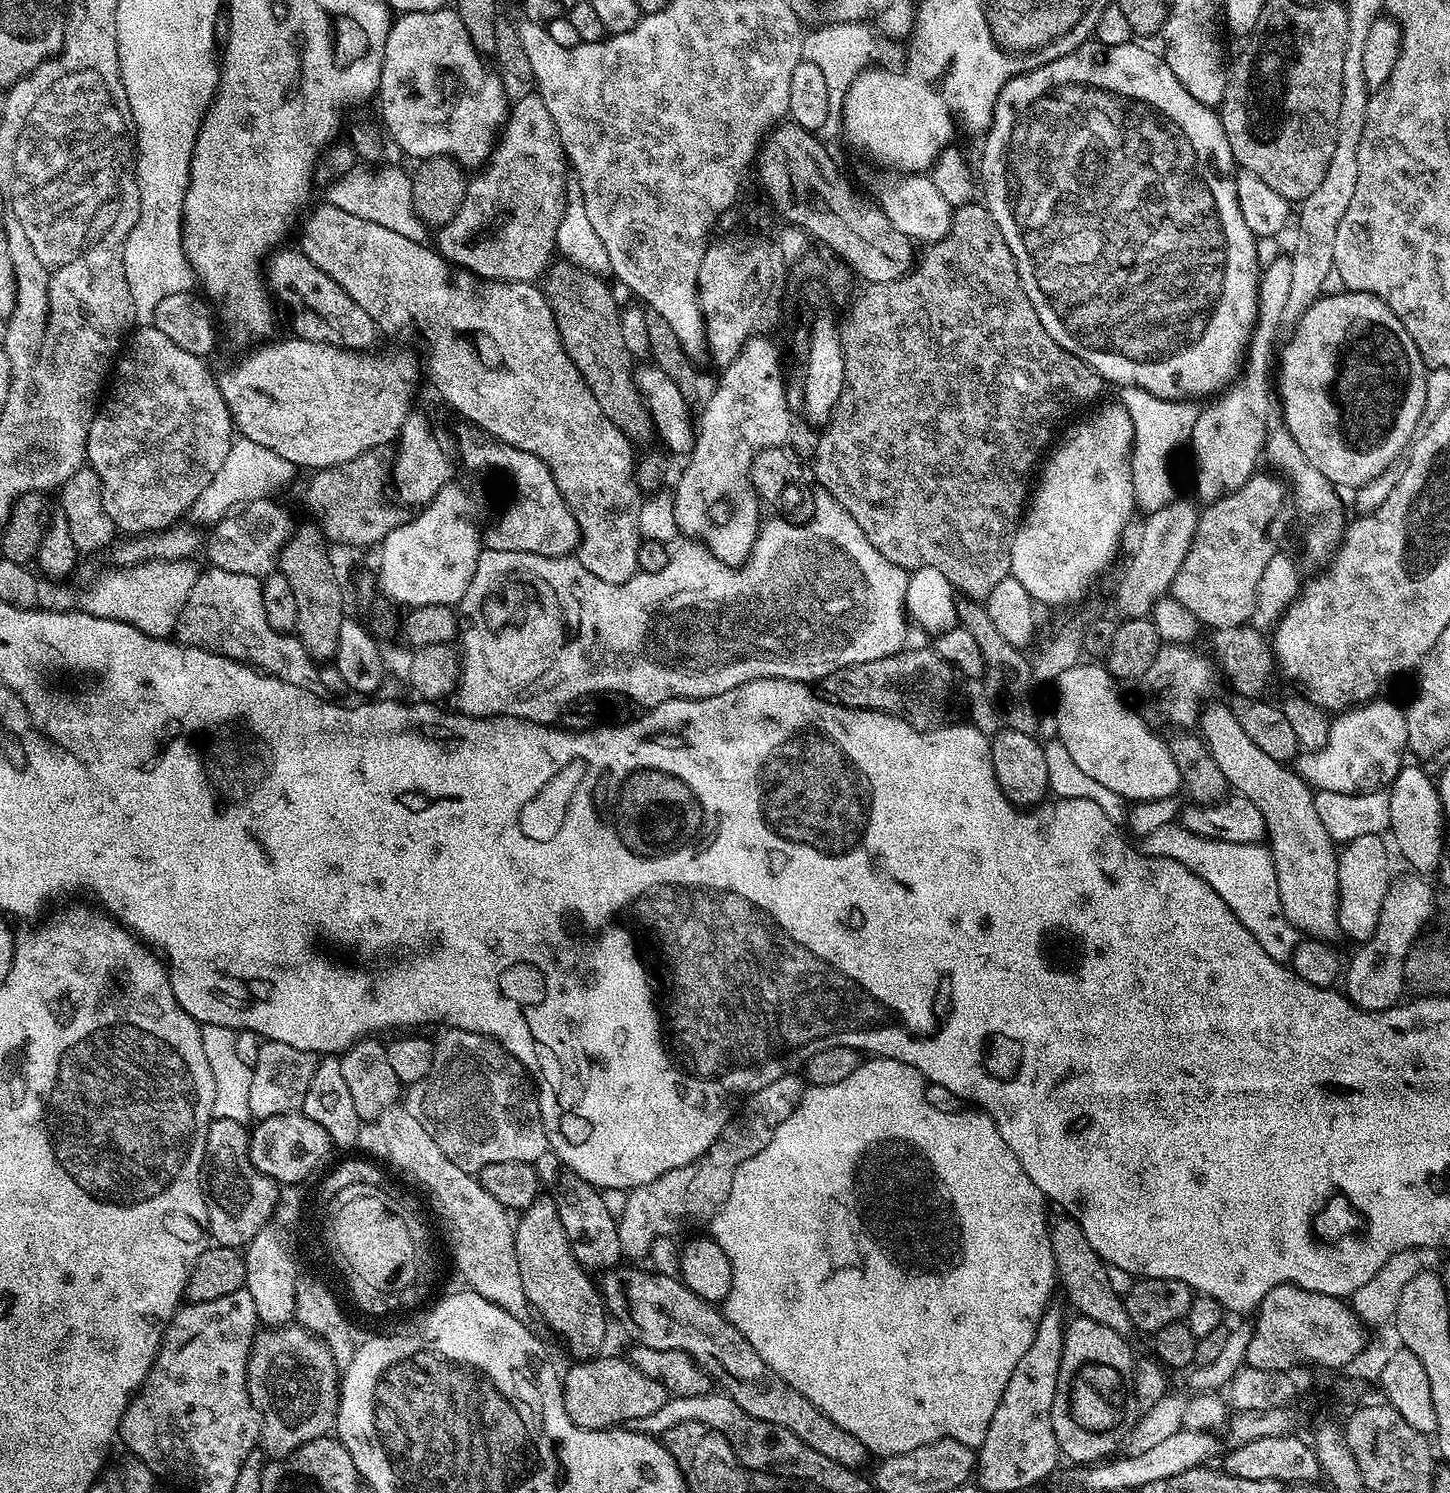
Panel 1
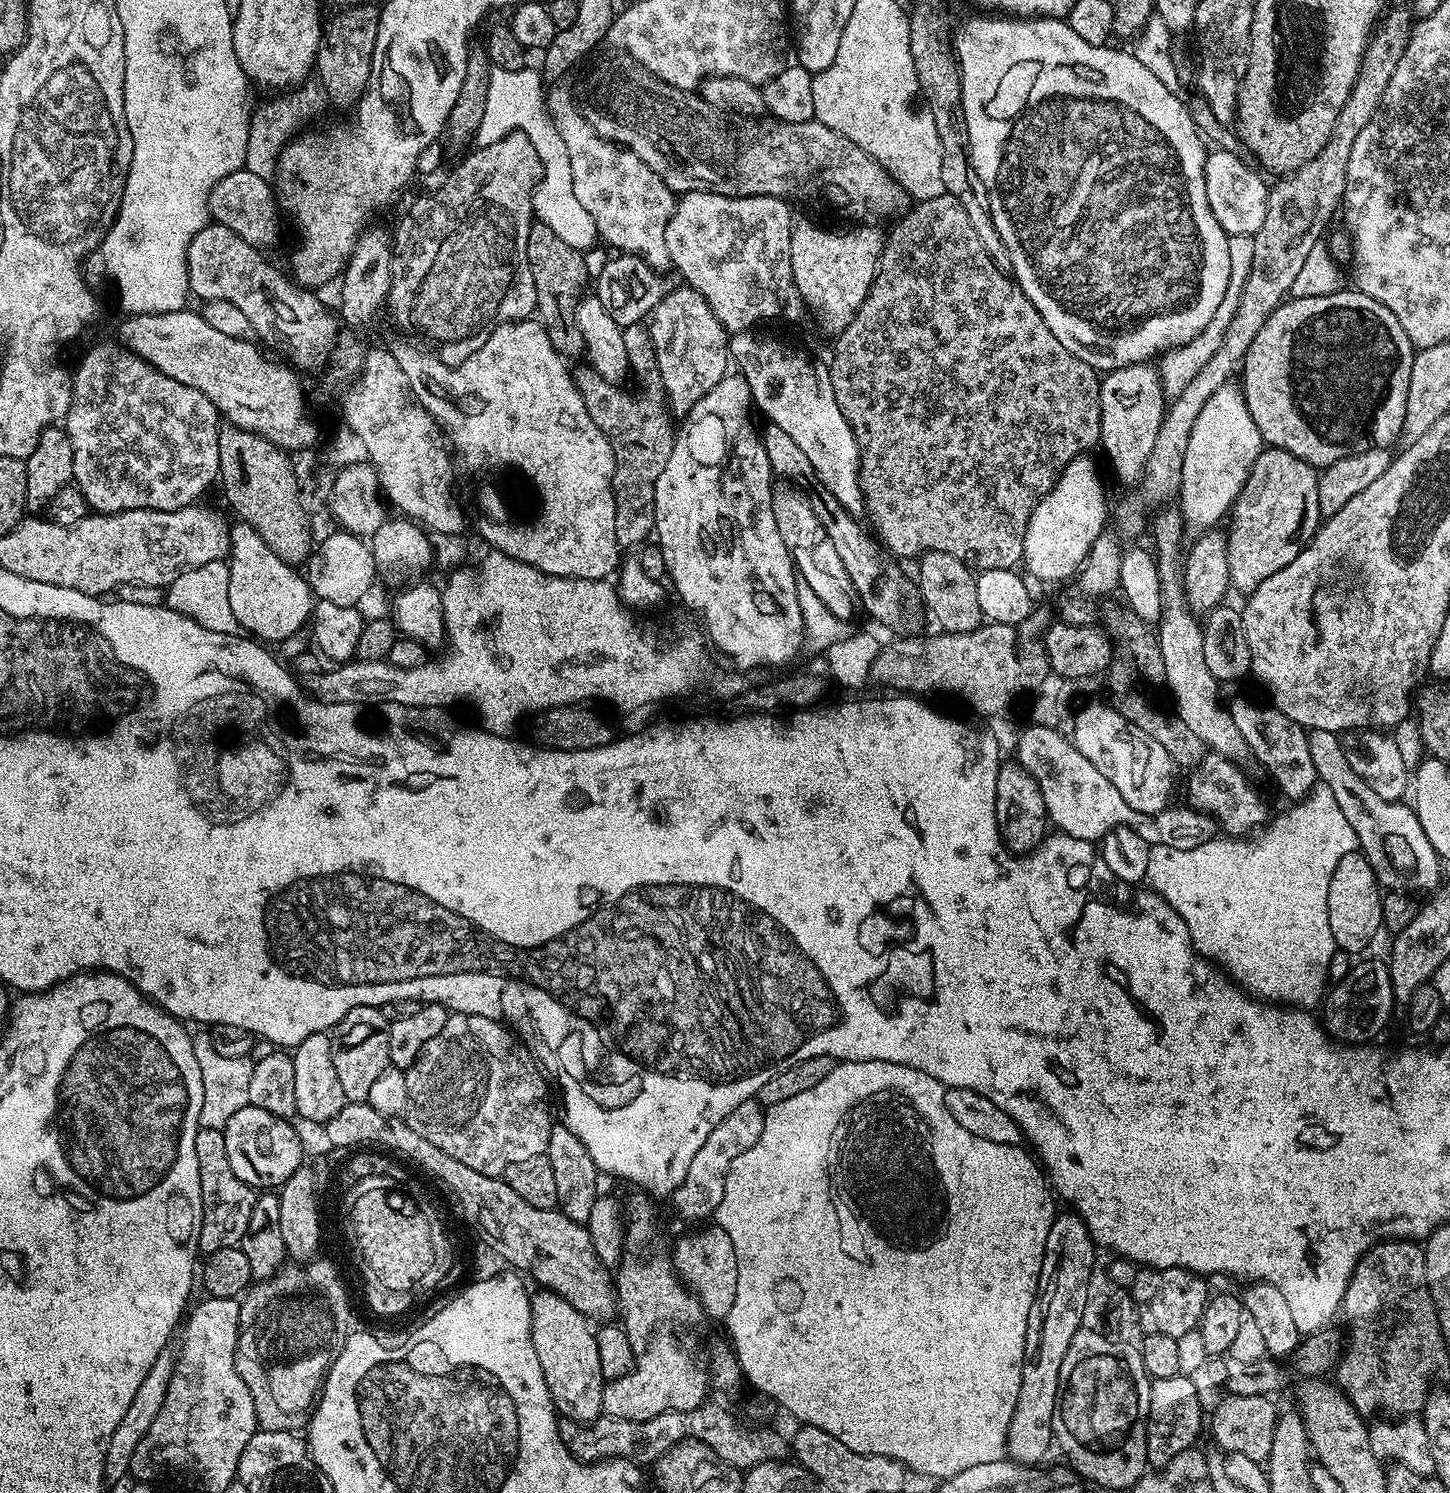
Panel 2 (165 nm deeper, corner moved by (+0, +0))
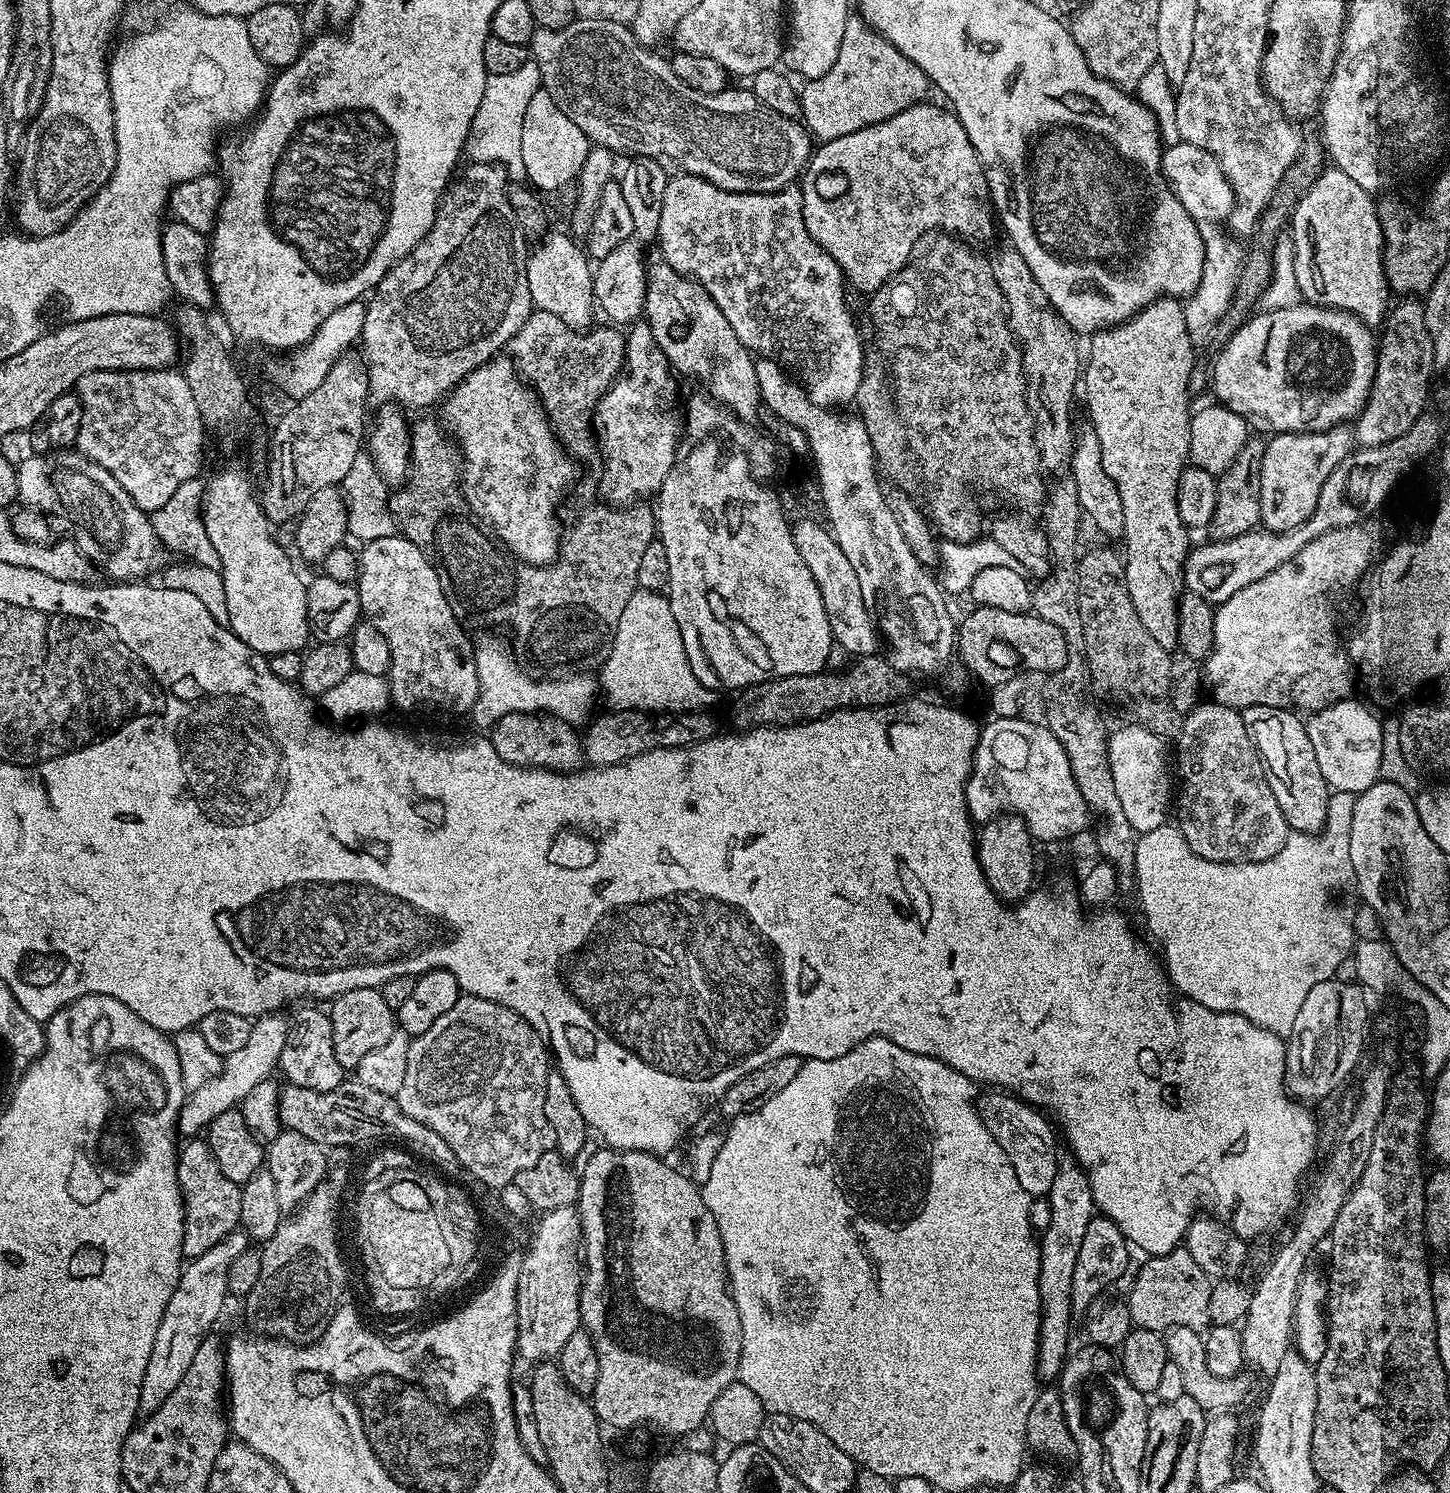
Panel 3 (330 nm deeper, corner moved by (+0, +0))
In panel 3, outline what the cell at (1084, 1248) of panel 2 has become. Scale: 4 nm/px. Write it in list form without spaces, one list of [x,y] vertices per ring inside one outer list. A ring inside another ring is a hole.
[[[1067,1150],[1061,1151],[1056,1157],[1056,1173],[1048,1191],[1046,1203],[1048,1203],[1048,1225],[1044,1228],[1044,1237],[1041,1235],[1038,1240],[1040,1245],[1040,1269],[1038,1270],[1040,1333],[1038,1334],[1036,1374],[1041,1381],[1052,1382],[1059,1377],[1070,1355],[1068,1335],[1074,1327],[1071,1314],[1074,1266],[1077,1265],[1082,1236],[1094,1215],[1092,1187],[1088,1176],[1080,1167],[1076,1157]]]

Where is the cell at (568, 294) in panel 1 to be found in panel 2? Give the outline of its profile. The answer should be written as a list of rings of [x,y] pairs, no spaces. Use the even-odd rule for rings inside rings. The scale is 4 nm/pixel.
[[[537,221],[533,223],[530,236],[527,238],[527,258],[530,261],[531,273],[534,275],[536,312],[547,330],[547,336],[550,338],[551,344],[557,353],[566,358],[571,358],[571,356],[576,356],[579,353],[581,355],[585,351],[584,339],[582,338],[581,331],[577,328],[575,309],[578,303],[577,298],[586,290],[584,288],[587,282],[588,285],[590,282],[590,276],[588,280],[588,264],[585,253],[576,250],[574,246],[567,245],[558,234],[554,233],[554,230],[550,226]]]

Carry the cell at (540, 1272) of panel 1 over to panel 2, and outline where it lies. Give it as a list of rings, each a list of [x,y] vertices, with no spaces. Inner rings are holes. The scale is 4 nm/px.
[[[536,1290],[531,1293],[530,1296],[532,1302],[532,1345],[534,1346],[534,1354],[538,1354],[538,1366],[542,1372],[542,1378],[546,1386],[548,1387],[548,1393],[552,1399],[552,1404],[556,1407],[557,1413],[563,1419],[575,1420],[577,1424],[590,1424],[592,1421],[599,1418],[604,1410],[604,1385],[606,1383],[604,1375],[602,1374],[602,1368],[598,1366],[598,1348],[596,1342],[596,1333],[590,1327],[588,1329],[589,1321],[578,1310],[574,1310],[574,1306],[570,1306],[570,1302],[566,1302],[562,1299],[557,1292],[550,1292],[547,1290]]]

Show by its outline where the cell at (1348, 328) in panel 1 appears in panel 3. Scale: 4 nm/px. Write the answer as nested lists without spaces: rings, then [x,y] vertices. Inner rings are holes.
[[[1301,302],[1294,306],[1286,306],[1282,310],[1267,310],[1247,317],[1248,320],[1228,341],[1224,344],[1224,349],[1216,356],[1216,361],[1212,364],[1212,372],[1210,368],[1210,392],[1213,392],[1215,399],[1224,407],[1234,410],[1234,414],[1238,414],[1246,421],[1249,429],[1256,428],[1260,434],[1275,434],[1278,432],[1325,432],[1331,428],[1338,428],[1347,425],[1349,422],[1355,421],[1363,410],[1364,404],[1368,400],[1368,395],[1372,393],[1372,383],[1374,382],[1374,374],[1376,373],[1376,353],[1378,351],[1378,340],[1374,335],[1373,329],[1369,325],[1363,324],[1360,317],[1351,316],[1348,312],[1341,312],[1339,308],[1325,308],[1323,304],[1309,304]]]

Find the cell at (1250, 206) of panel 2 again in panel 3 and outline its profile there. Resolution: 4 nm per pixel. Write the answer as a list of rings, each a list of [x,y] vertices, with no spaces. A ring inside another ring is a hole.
[[[1181,142],[1165,147],[1160,157],[1160,171],[1178,202],[1186,206],[1186,210],[1196,221],[1227,221],[1236,201],[1234,190],[1222,166],[1218,166],[1216,159],[1206,150],[1202,150],[1202,146],[1190,146]]]

